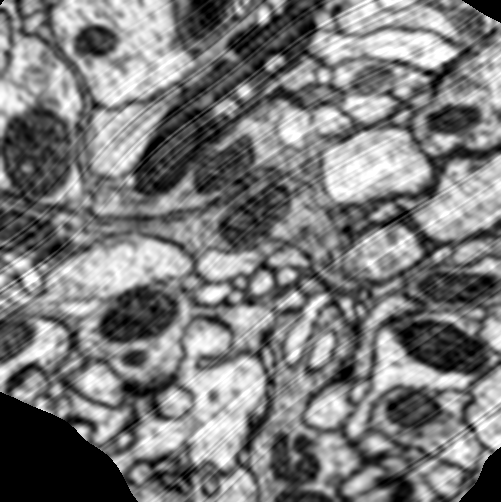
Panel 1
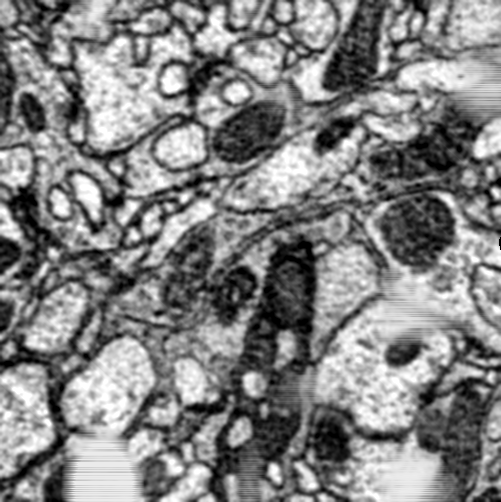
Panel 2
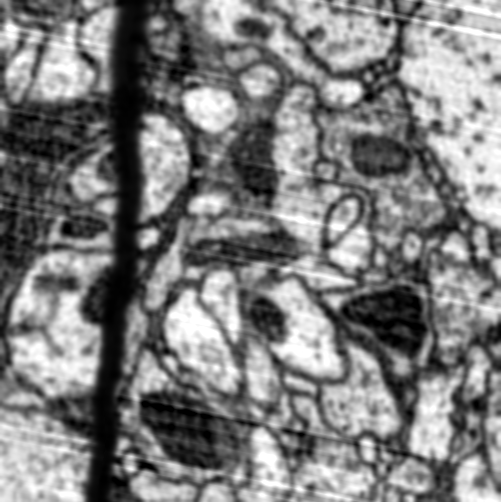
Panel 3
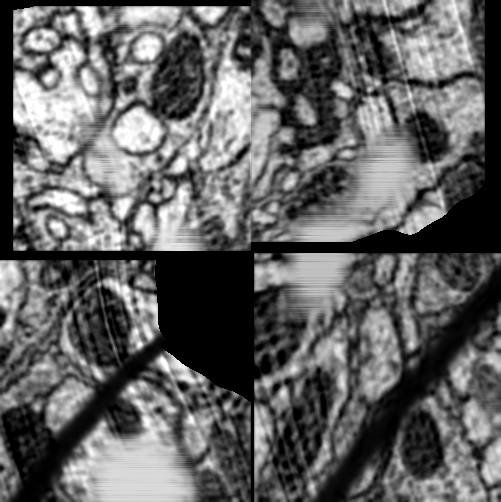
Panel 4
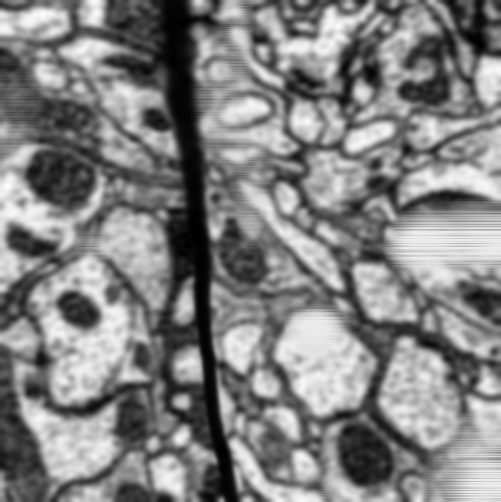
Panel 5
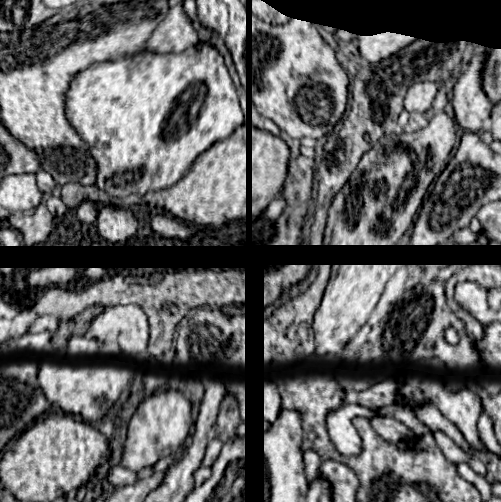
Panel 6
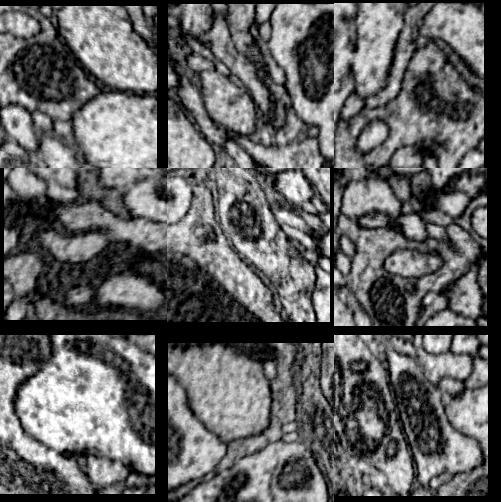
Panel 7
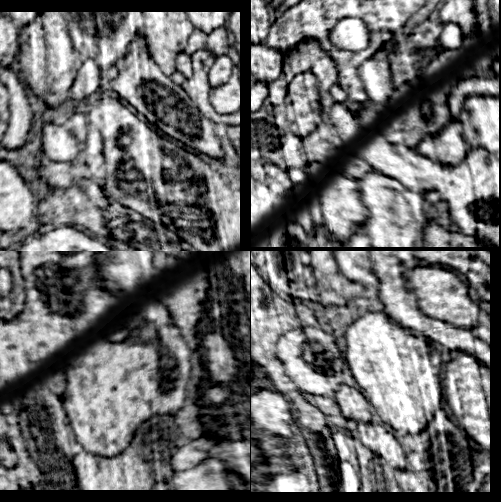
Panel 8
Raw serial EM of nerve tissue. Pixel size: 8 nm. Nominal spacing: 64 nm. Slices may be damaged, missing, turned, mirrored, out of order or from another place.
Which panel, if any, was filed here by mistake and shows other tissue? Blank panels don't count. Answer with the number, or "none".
3

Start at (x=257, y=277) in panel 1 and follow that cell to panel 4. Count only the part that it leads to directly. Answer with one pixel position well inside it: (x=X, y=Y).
(x=144, y=222)

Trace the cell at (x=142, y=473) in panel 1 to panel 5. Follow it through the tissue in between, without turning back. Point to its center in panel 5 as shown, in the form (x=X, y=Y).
(x=228, y=10)

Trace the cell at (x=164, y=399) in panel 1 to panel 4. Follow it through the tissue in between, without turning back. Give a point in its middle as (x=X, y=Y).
(x=89, y=79)

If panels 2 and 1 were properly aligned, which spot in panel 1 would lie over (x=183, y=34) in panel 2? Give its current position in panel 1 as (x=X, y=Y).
(x=149, y=435)

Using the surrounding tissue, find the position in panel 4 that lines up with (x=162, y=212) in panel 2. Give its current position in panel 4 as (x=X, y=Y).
(x=153, y=199)

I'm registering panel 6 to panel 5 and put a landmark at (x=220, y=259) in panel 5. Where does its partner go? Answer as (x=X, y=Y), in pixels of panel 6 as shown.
(x=215, y=324)

